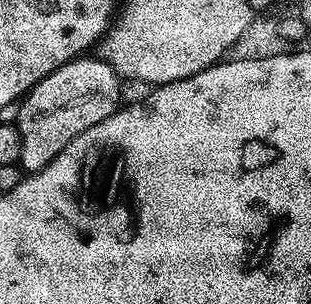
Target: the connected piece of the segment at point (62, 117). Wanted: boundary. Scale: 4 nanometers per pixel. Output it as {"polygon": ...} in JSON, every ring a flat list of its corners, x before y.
{"polygon":[[80,55,74,61,57,67,41,83,34,85,22,98,17,128,21,135,21,159,19,165,27,173,41,171,50,161,57,159,81,131,97,127,101,119,109,119,121,107,119,84,121,78,108,61,98,56]]}

